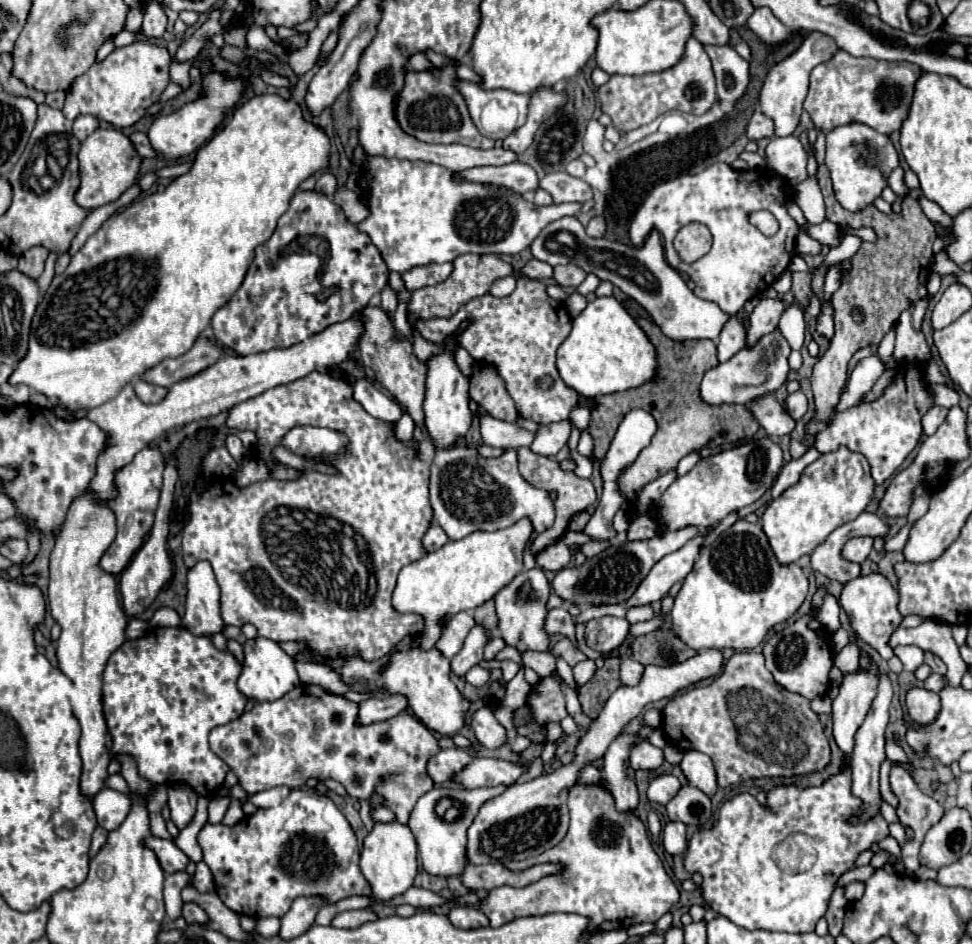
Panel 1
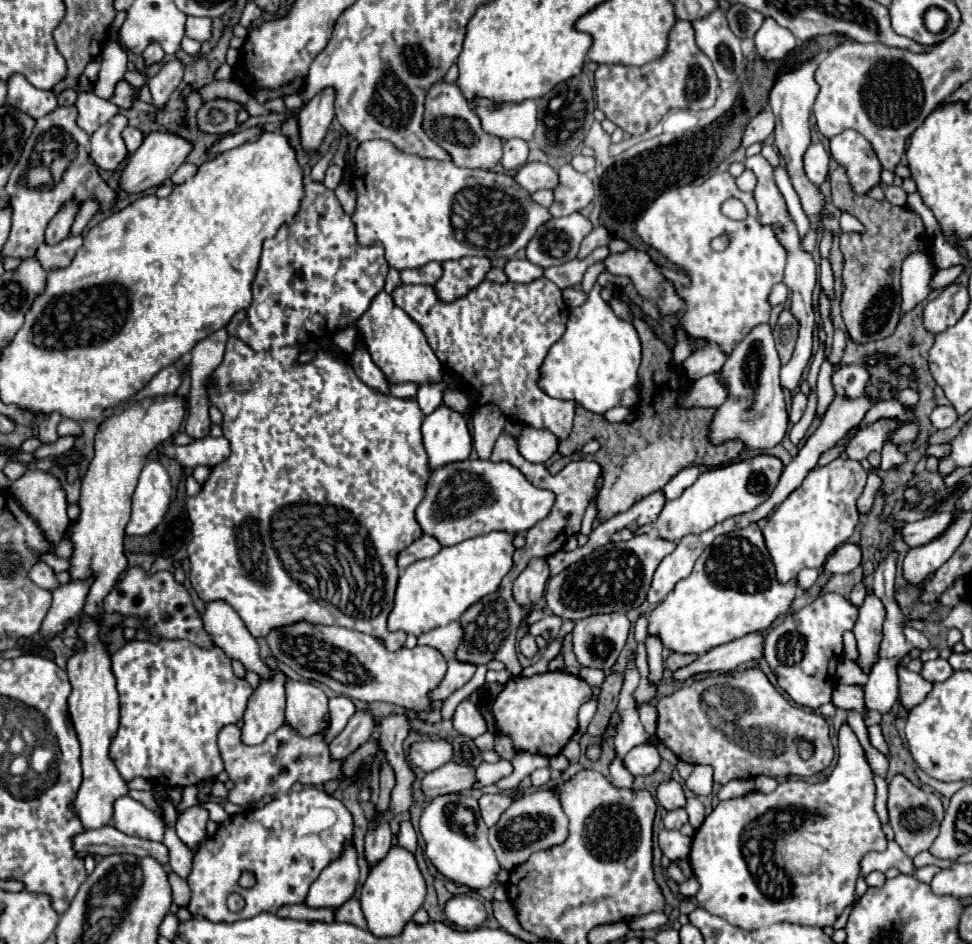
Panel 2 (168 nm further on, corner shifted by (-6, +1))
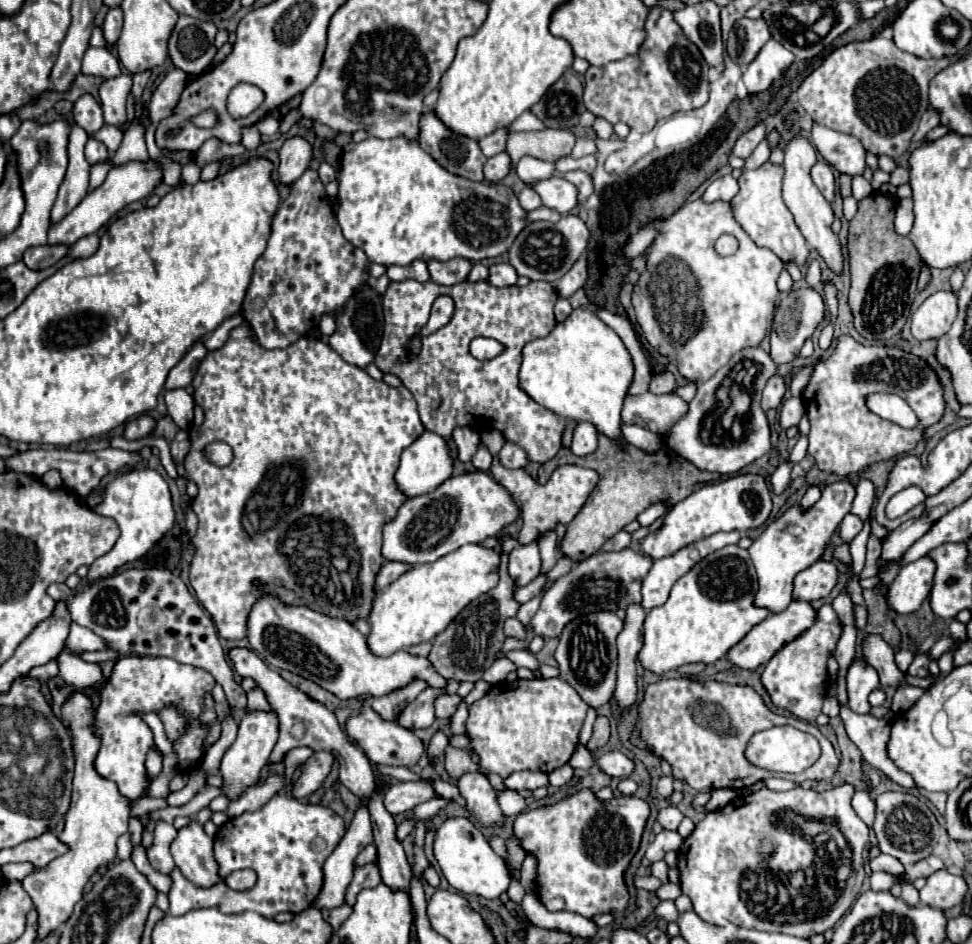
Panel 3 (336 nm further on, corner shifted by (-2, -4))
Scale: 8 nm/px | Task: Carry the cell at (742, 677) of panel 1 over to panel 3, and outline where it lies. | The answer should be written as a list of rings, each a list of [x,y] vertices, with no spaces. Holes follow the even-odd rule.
[[[688,677],[678,679],[660,679],[644,689],[644,697],[638,703],[638,735],[632,737],[632,745],[644,751],[650,751],[654,757],[664,759],[672,767],[672,775],[676,779],[686,781],[696,791],[708,789],[746,789],[752,787],[756,781],[774,777],[774,773],[764,773],[764,769],[756,769],[748,765],[744,757],[744,745],[752,733],[764,731],[764,727],[772,725],[792,725],[800,731],[814,735],[822,747],[820,765],[812,765],[806,771],[798,773],[796,777],[784,773],[778,777],[790,781],[812,781],[812,779],[830,779],[840,759],[832,747],[832,743],[818,731],[816,725],[802,721],[798,717],[784,717],[776,715],[766,709],[764,701],[752,687],[728,685],[718,681],[696,683]]]

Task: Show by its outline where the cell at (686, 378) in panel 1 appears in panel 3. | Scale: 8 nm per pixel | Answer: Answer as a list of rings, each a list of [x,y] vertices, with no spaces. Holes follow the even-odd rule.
[[[600,435],[600,445],[596,449],[596,453],[592,453],[592,455],[576,457],[566,447],[560,449],[560,453],[554,459],[546,461],[540,467],[538,483],[546,483],[550,479],[554,465],[564,465],[564,463],[582,465],[582,467],[594,469],[600,475],[600,481],[594,487],[594,491],[590,493],[588,503],[580,509],[580,513],[572,519],[572,523],[566,525],[566,535],[558,543],[560,553],[574,561],[580,561],[580,559],[586,559],[586,557],[598,553],[600,547],[610,537],[614,537],[620,529],[624,529],[624,525],[634,521],[638,517],[638,513],[642,513],[650,505],[662,501],[668,507],[672,507],[678,501],[692,495],[698,487],[720,479],[718,473],[704,473],[704,471],[696,469],[694,465],[688,465],[688,461],[684,461],[682,457],[672,453],[666,445],[654,455],[638,451],[632,445],[626,445],[626,451],[622,451],[614,441]],[[676,469],[678,469],[678,489],[676,489]]]

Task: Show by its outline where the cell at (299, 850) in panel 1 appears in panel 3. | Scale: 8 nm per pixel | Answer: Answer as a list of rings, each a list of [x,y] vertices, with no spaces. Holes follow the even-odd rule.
[[[274,795],[266,805],[248,811],[236,819],[228,819],[214,837],[214,857],[220,865],[220,877],[232,871],[252,869],[258,879],[252,889],[234,891],[224,881],[210,889],[194,887],[178,869],[172,871],[172,887],[168,891],[170,913],[188,913],[188,909],[218,907],[222,913],[254,911],[272,919],[276,913],[288,911],[292,915],[308,909],[324,883],[324,861],[344,837],[344,821],[332,809],[322,805],[308,805],[292,801],[288,795]]]

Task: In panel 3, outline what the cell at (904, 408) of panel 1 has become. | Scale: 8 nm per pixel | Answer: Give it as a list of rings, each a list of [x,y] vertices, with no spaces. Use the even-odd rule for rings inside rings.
[[[848,513],[848,515],[842,519],[840,527],[838,527],[840,539],[846,541],[846,543],[850,543],[860,531],[862,531],[862,521],[860,521],[856,515],[852,515],[852,513]]]

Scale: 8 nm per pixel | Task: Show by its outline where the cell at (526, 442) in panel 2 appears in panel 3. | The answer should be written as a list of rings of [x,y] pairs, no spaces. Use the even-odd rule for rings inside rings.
[[[506,443],[500,453],[498,453],[498,461],[508,467],[508,469],[518,469],[518,467],[524,467],[528,463],[528,459],[524,457],[524,449],[520,449],[518,445],[512,445],[512,443]]]

